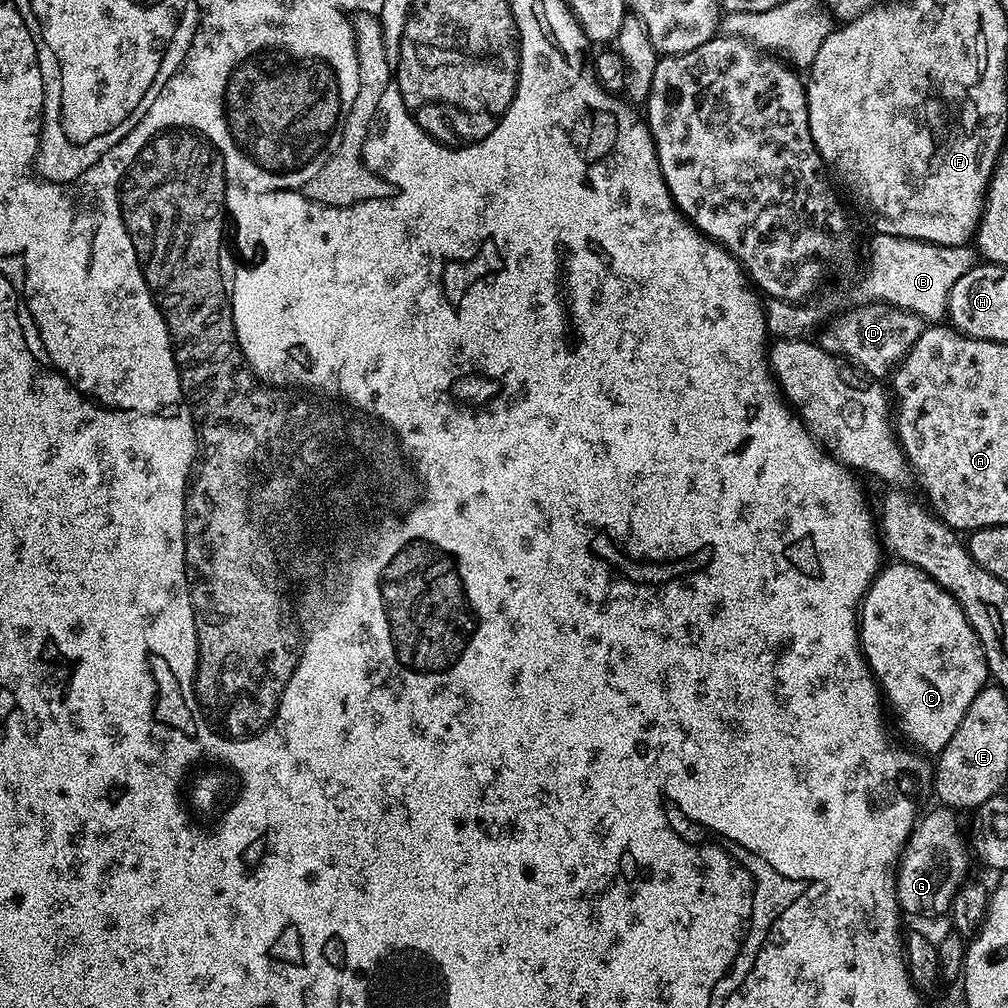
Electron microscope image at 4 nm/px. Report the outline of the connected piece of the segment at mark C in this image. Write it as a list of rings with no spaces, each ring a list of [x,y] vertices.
[[[892,562],[889,568],[888,565],[881,567],[872,579],[872,585],[868,587],[864,599],[861,600],[858,609],[858,627],[860,629],[860,651],[863,652],[864,660],[868,663],[868,671],[874,677],[876,683],[880,685],[880,691],[887,707],[891,711],[892,708],[896,711],[896,716],[900,719],[901,734],[909,740],[907,743],[913,749],[916,747],[921,748],[924,752],[940,753],[946,746],[946,742],[950,742],[950,738],[954,738],[954,730],[958,730],[958,722],[962,722],[966,710],[970,710],[970,702],[974,702],[974,698],[986,687],[990,680],[986,658],[982,654],[982,646],[978,642],[978,634],[974,634],[962,606],[958,606],[956,599],[942,586],[938,586],[938,582],[934,582],[934,578],[930,578],[930,574],[926,574],[918,566]]]

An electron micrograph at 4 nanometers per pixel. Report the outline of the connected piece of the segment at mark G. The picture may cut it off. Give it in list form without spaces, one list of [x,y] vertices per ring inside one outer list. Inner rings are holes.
[[[936,806],[936,809],[933,812],[928,812],[917,819],[912,833],[908,835],[908,841],[904,844],[904,851],[900,853],[900,863],[895,869],[896,873],[896,901],[900,903],[901,913],[907,914],[908,912],[912,916],[944,916],[945,913],[949,911],[949,908],[952,905],[952,900],[955,897],[955,894],[963,885],[965,881],[969,879],[970,874],[968,874],[968,856],[970,860],[970,848],[966,843],[965,837],[964,840],[960,837],[960,824],[956,821],[957,813],[951,808],[945,808],[943,806]]]

